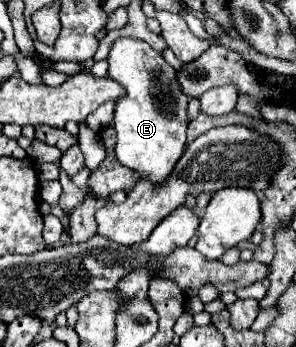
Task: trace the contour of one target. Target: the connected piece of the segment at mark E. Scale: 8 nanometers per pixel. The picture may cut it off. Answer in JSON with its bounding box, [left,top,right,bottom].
[107,38,187,186]

